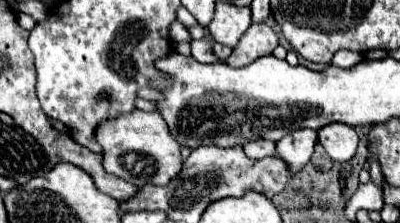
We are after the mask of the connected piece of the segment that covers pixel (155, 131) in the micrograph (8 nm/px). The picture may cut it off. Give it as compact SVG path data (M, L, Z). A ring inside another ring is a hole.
M133 109L113 119L105 119L97 125L95 139L103 149L105 171L137 187L143 187L145 183L167 185L177 175L177 171L181 171L181 147L169 135L167 123L157 111Z

